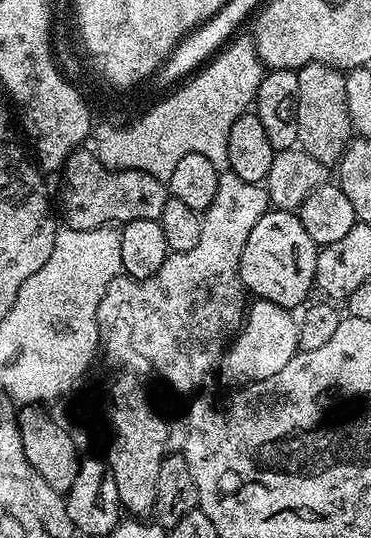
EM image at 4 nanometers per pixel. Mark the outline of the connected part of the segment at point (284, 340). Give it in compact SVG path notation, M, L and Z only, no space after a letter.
M253 300L244 324L224 354L222 370L224 369L225 375L232 381L240 381L236 383L247 383L261 381L274 375L274 371L282 371L282 367L286 367L286 363L290 363L292 356L300 349L300 326L297 318L292 316L293 314L281 305Z

